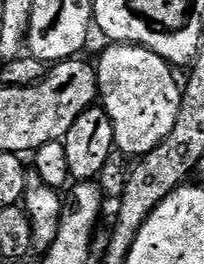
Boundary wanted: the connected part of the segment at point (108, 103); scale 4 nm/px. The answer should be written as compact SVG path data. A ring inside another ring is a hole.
M114 42L106 45L108 48L99 56L97 71L99 73L99 100L101 107L109 114L113 122L113 138L115 148L123 151L132 158L142 158L161 146L177 123L178 110L181 109L183 89L180 81L175 81L172 65L153 54L148 48L136 44L117 44Z

